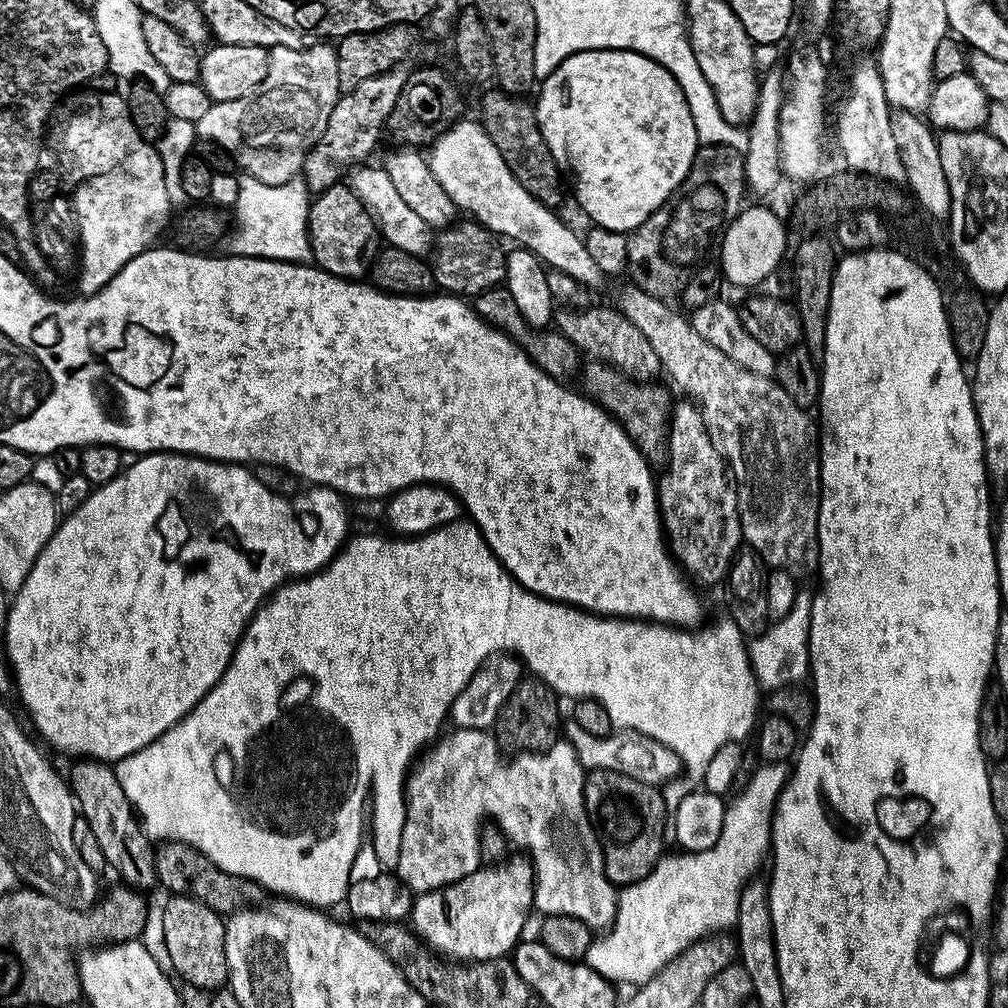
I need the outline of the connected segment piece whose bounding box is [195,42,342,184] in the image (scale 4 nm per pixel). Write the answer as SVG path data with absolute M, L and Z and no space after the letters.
M316 42L313 48L287 48L279 44L268 53L266 78L262 78L260 87L250 95L237 100L212 103L205 116L198 118L195 125L196 134L201 140L212 140L225 148L236 161L237 169L258 178L258 182L281 184L287 180L297 179L301 175L304 159L326 130L330 110L334 110L341 95L336 49L331 43Z

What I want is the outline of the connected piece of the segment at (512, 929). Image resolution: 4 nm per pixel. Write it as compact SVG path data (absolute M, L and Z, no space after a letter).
M516 856L505 864L496 864L493 868L481 866L466 878L433 892L419 893L413 899L410 913L410 927L421 941L435 955L448 962L471 962L473 960L498 960L507 957L521 943L525 935L524 923L528 920L528 911L533 911L532 890L534 873L529 859Z

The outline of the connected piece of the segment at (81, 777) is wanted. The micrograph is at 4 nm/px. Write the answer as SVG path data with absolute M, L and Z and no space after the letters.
M76 758L66 772L66 783L74 797L79 815L90 822L94 838L102 849L108 868L120 875L119 879L129 888L149 890L156 888L156 853L153 841L144 831L136 809L126 798L122 782L118 782L116 769L111 763L91 758Z

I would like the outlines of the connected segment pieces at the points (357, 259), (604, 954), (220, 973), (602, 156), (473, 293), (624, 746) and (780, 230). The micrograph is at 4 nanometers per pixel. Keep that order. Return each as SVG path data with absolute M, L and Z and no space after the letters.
M341 182L330 186L324 192L319 193L311 201L308 209L308 241L312 247L311 259L315 267L345 278L364 278L369 275L370 265L378 251L378 229L371 214L364 204L352 193L347 183Z
M784 761L782 763L770 763L766 762L759 765L760 768L751 776L746 788L742 794L732 803L727 805L724 812L722 833L719 834L718 840L706 851L698 851L694 853L681 853L680 856L668 856L669 854L663 855L659 861L652 868L652 872L646 878L640 880L637 883L627 885L623 887L617 895L616 905L616 917L612 923L611 928L607 929L603 933L604 940L600 938L593 939L590 950L585 954L583 963L587 964L588 967L593 968L598 974L602 974L607 980L615 982L617 985L628 983L631 986L639 986L645 984L650 978L654 978L654 974L658 970L662 970L662 966L666 966L672 961L675 956L682 950L686 950L692 944L696 943L697 940L705 939L709 934L719 933L721 930L728 930L733 927L738 918L738 902L740 901L741 890L750 881L750 879L757 873L756 868L759 866L763 856L767 855L769 848L771 847L772 839L772 818L776 811L777 798L780 796L781 790L784 788L785 783L788 781L788 777L791 775L791 765Z
M169 895L167 899L160 916L160 936L172 963L171 971L196 988L223 989L228 982L225 917L189 896Z
M625 48L586 50L562 61L550 75L543 77L539 88L540 97L534 100L534 107L536 121L542 130L542 138L550 150L550 154L556 160L557 168L563 170L567 175L568 172L572 175L572 184L576 187L576 200L580 203L581 210L592 219L591 223L595 227L625 234L634 232L638 226L642 226L642 222L646 222L646 218L650 218L650 214L654 214L654 210L667 204L673 192L688 177L688 171L692 169L698 147L696 131L694 130L694 114L690 114L690 106L686 102L678 82L658 62Z
M471 218L462 220L443 229L435 237L430 267L437 289L453 296L475 298L488 288L499 288L504 284L506 252L505 249L500 249L501 241L496 233Z
M568 722L563 725L562 736L574 750L580 765L586 770L594 768L614 770L618 774L626 774L638 782L648 784L652 788L660 788L669 784L682 772L680 759L668 746L662 746L662 742L641 732L616 730L611 736L595 736L586 734L586 730L582 730L582 726Z
M745 207L740 215L724 229L724 235L718 244L720 261L718 267L729 285L741 284L748 288L751 284L760 284L784 260L784 251L788 248L788 236L784 233L784 224L768 208Z

